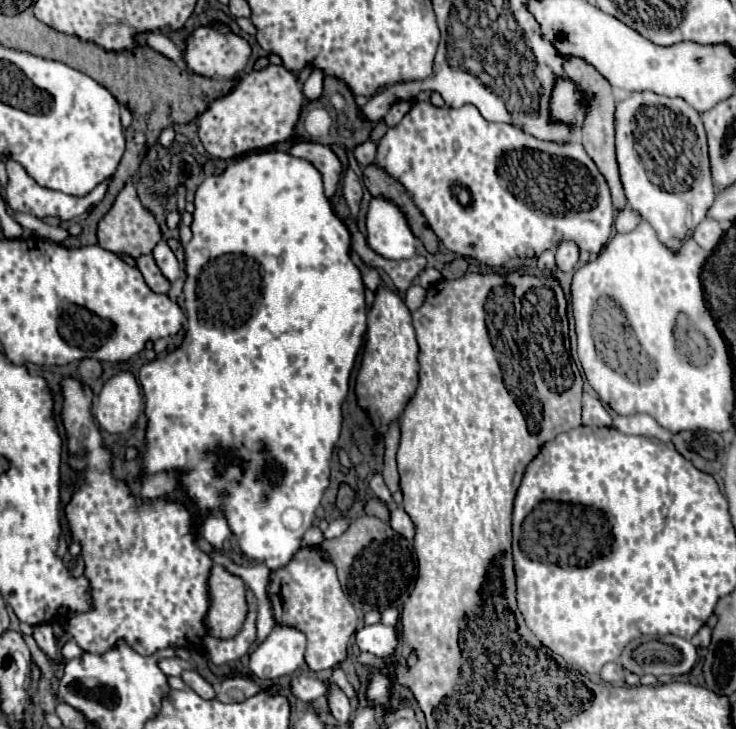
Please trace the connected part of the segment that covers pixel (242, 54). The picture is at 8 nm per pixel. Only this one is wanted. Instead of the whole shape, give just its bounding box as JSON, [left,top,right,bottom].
[183,24,251,78]

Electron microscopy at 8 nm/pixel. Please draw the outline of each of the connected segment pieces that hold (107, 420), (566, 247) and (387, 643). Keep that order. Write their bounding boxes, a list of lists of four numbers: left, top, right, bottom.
[[93,372,143,434],[555,242,579,272],[355,624,397,656]]

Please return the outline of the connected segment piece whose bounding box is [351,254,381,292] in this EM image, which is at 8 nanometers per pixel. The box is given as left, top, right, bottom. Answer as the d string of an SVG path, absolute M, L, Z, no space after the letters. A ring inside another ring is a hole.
M351 254L351 256L353 256L353 262L357 264L357 268L363 272L363 282L365 282L365 286L367 286L371 292L375 292L375 290L381 286L381 276L379 276L379 272L377 272L375 268L367 268L367 266L359 260L357 254Z

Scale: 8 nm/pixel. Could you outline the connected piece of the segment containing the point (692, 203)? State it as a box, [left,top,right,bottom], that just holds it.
[615,92,715,250]

